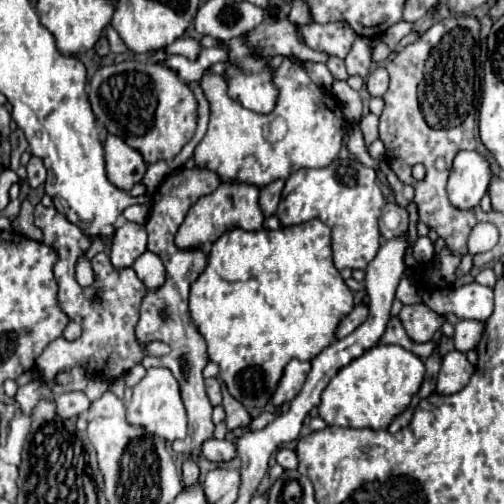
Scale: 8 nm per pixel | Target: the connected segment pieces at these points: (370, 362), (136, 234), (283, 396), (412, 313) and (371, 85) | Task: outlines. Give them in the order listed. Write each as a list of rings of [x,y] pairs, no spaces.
[[[378,344],[360,358],[344,366],[324,388],[322,402],[318,406],[320,418],[330,426],[344,428],[372,428],[380,430],[400,414],[420,390],[424,380],[422,360],[402,346]]]
[[[126,222],[124,226],[120,226],[110,240],[112,266],[116,266],[116,270],[132,266],[134,260],[146,252],[146,242],[148,242],[148,234],[144,226],[136,222]]]
[[[292,360],[286,370],[284,376],[272,396],[272,404],[278,408],[284,402],[292,402],[292,398],[296,398],[296,394],[300,394],[304,380],[310,372],[310,362],[300,362],[300,360]]]
[[[414,304],[414,306],[404,306],[400,320],[404,324],[406,334],[414,342],[428,342],[432,340],[434,332],[444,324],[444,318],[432,312],[426,304]]]
[[[382,66],[376,68],[376,70],[368,76],[366,86],[368,86],[370,96],[384,96],[384,92],[388,90],[388,72],[386,72],[386,68],[382,68]]]

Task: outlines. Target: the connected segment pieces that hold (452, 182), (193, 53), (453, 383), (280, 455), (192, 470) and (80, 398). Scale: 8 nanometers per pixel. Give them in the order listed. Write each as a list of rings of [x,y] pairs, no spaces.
[[[462,150],[456,154],[450,178],[448,178],[448,198],[456,208],[468,210],[480,204],[492,180],[488,160],[476,150]]]
[[[178,38],[174,44],[170,44],[166,48],[166,52],[170,52],[170,54],[182,54],[188,60],[196,60],[198,54],[202,52],[202,44],[196,38]]]
[[[458,350],[448,352],[442,358],[436,392],[440,392],[440,394],[460,392],[468,384],[472,374],[474,374],[474,366],[470,366],[470,362],[466,360],[466,354],[462,354]]]
[[[280,448],[276,452],[276,462],[286,468],[286,470],[296,470],[298,468],[298,458],[296,458],[296,452],[290,450],[290,448]]]
[[[186,460],[184,466],[182,466],[182,480],[184,480],[184,486],[186,488],[192,488],[198,484],[198,476],[200,476],[200,470],[198,470],[198,464],[194,460]]]
[[[84,392],[60,394],[60,396],[56,396],[54,404],[56,404],[56,414],[60,418],[76,418],[90,408],[90,400],[86,398]]]

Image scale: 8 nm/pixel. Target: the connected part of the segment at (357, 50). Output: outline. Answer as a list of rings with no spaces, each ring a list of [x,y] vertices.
[[[358,38],[352,46],[352,50],[348,52],[348,56],[344,58],[346,62],[346,70],[348,74],[358,74],[362,78],[366,78],[370,74],[372,68],[372,60],[370,60],[370,40],[366,38]]]

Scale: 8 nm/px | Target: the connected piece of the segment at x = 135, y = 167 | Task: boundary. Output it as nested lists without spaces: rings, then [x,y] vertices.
[[[108,136],[104,144],[104,160],[108,180],[124,192],[130,192],[132,186],[144,178],[146,162],[140,158],[140,152],[132,150],[118,136]]]

